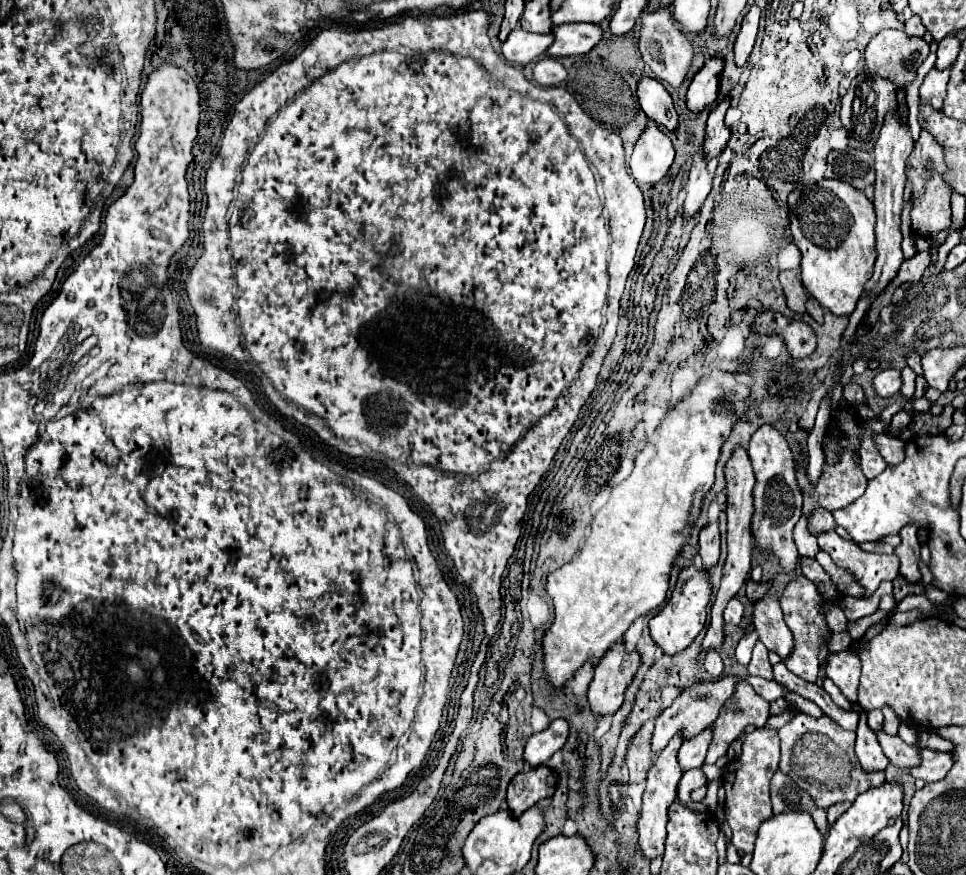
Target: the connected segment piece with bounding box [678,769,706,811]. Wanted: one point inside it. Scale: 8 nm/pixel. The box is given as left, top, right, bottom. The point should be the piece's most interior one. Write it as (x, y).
(690, 779)

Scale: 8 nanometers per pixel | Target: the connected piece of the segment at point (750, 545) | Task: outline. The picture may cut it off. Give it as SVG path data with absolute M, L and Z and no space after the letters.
M736 447L732 451L732 457L728 459L726 467L724 467L724 475L726 475L726 495L728 495L728 559L724 565L724 577L722 577L722 585L716 593L716 601L712 605L712 617L710 617L710 625L706 629L706 637L702 641L702 647L708 649L716 649L722 645L724 639L724 619L722 619L722 611L726 607L726 603L736 597L736 593L740 591L740 587L746 583L750 567L752 567L752 549L754 549L754 535L752 535L752 515L754 515L754 471L752 471L752 463L750 457L746 453L746 449Z

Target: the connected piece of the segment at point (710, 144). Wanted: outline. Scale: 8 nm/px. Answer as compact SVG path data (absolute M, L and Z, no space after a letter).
M722 101L708 117L708 125L706 125L706 139L704 139L704 147L702 153L706 155L708 161L712 161L714 157L720 157L720 153L724 151L728 139L730 139L730 129L724 125L724 113L730 107L730 101Z

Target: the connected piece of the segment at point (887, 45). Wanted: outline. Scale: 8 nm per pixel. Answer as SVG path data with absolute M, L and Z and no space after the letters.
M884 29L870 39L864 57L870 71L906 89L928 53L930 47L922 37L910 37L902 29Z

